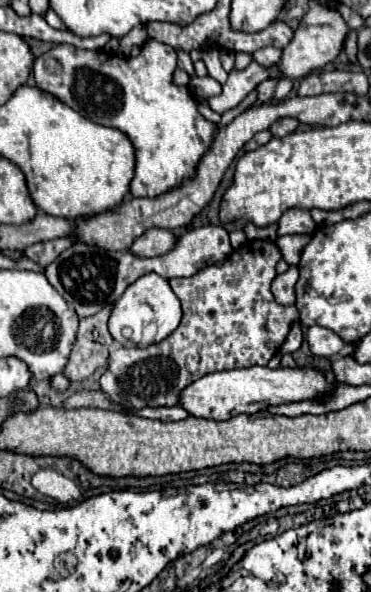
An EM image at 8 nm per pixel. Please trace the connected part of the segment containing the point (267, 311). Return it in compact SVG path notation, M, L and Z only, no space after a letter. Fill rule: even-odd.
M246 241L238 251L232 251L222 263L210 265L186 279L170 279L170 287L182 303L182 323L180 327L160 343L146 349L118 349L112 351L108 359L108 371L102 375L102 391L110 401L122 405L128 411L142 407L172 407L176 405L176 395L192 381L204 377L206 373L268 365L268 361L280 351L286 335L290 333L292 321L298 319L296 307L284 307L276 303L270 285L276 277L276 263L282 259L282 251L274 241Z

